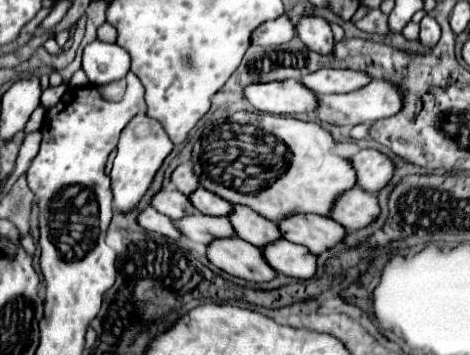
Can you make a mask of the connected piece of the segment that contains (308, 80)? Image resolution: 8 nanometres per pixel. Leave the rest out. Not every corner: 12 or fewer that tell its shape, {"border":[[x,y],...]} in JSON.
{"border":[[320,69],[300,81],[316,95],[356,91],[370,77],[352,69]]}

